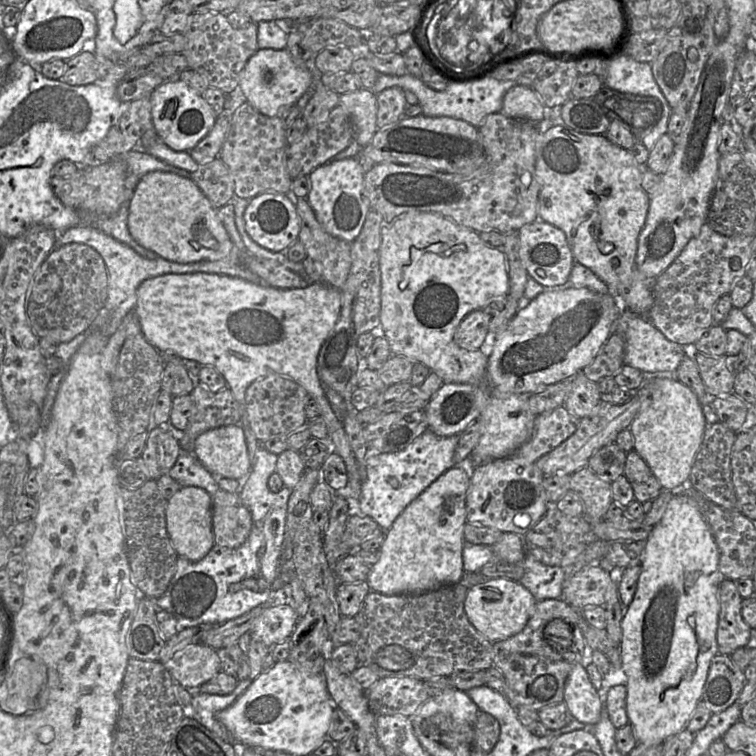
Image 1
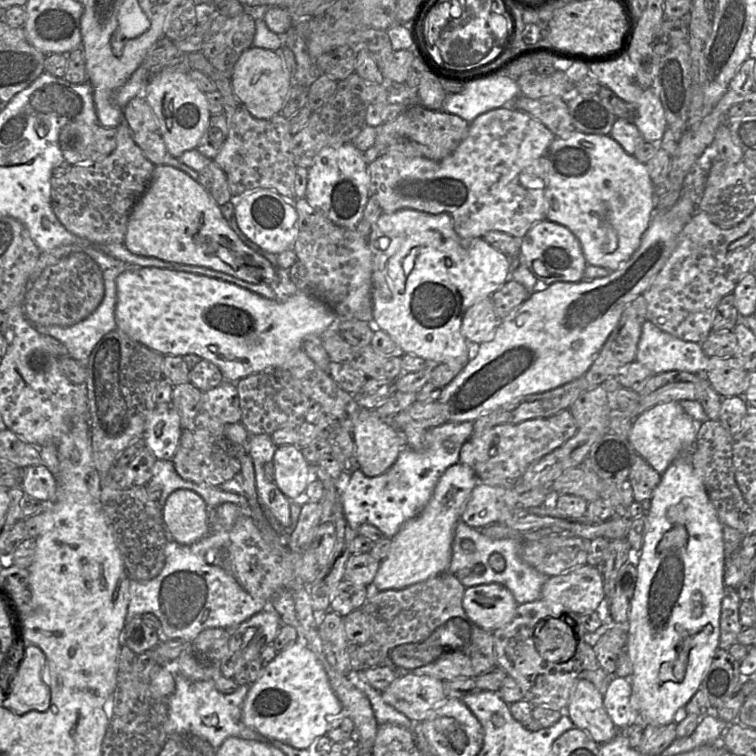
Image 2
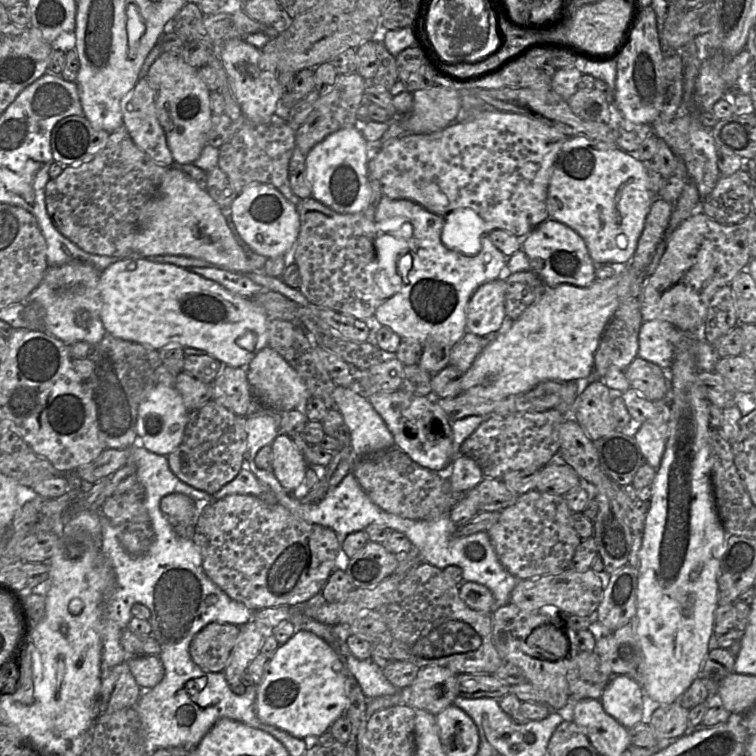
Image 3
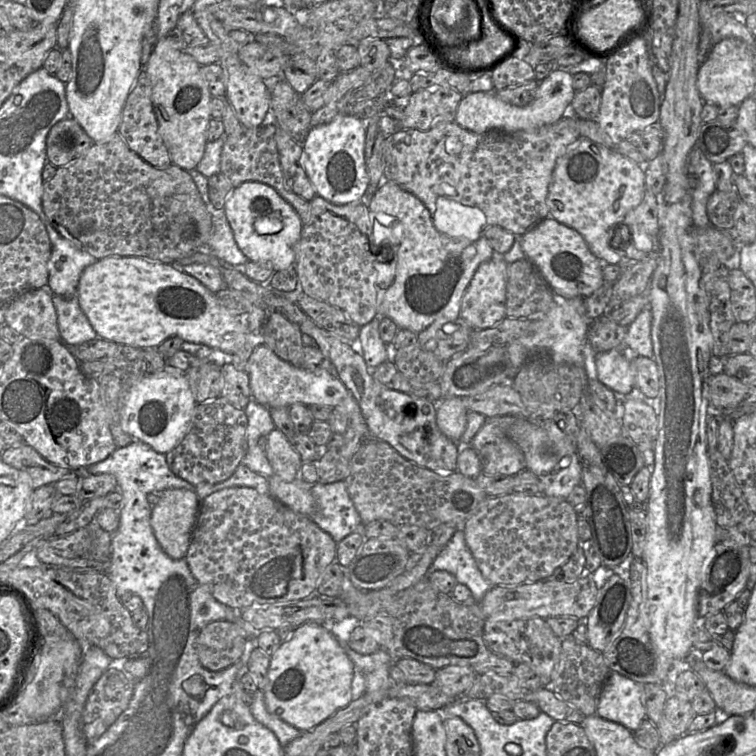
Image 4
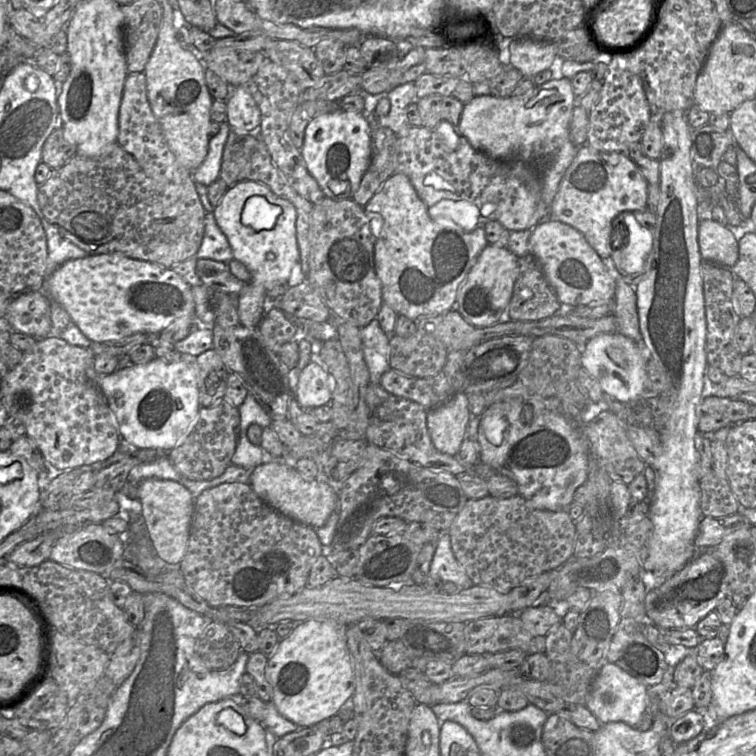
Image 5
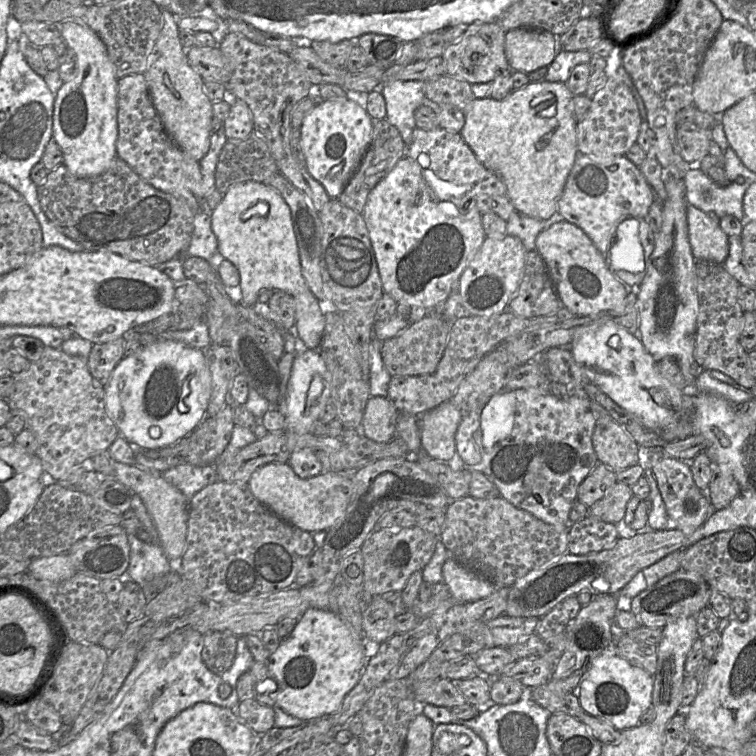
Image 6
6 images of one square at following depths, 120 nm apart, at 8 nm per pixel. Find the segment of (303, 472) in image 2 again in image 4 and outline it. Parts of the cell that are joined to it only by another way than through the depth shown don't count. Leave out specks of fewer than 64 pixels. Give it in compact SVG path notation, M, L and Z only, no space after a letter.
M276 428L266 438L267 450L265 455L273 472L287 482L300 478L303 462L289 439Z

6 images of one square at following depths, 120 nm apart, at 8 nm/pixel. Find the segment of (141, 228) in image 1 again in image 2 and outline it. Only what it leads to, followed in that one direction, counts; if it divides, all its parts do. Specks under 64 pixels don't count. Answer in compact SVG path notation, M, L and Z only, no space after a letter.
M156 165L147 190L130 215L124 244L136 255L206 267L253 284L274 282L274 266L238 238L220 207L187 173L170 165Z

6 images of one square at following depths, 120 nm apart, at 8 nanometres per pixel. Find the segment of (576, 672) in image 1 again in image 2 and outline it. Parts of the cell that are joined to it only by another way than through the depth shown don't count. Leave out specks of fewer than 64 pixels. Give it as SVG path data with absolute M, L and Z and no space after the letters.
M582 678L577 680L571 691L570 700L565 712L573 722L575 728L587 733L599 745L612 740L619 731L604 707L602 692L588 680Z

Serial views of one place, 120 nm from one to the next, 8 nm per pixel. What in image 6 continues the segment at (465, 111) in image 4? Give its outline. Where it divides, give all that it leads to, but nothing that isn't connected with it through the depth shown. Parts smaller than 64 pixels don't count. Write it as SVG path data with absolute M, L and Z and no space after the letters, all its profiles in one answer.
M530 82L524 88L513 90L504 100L491 97L474 99L464 112L465 124L460 132L462 138L477 159L503 181L515 209L522 214L548 220L558 210L558 202L578 154L573 97L566 83Z

